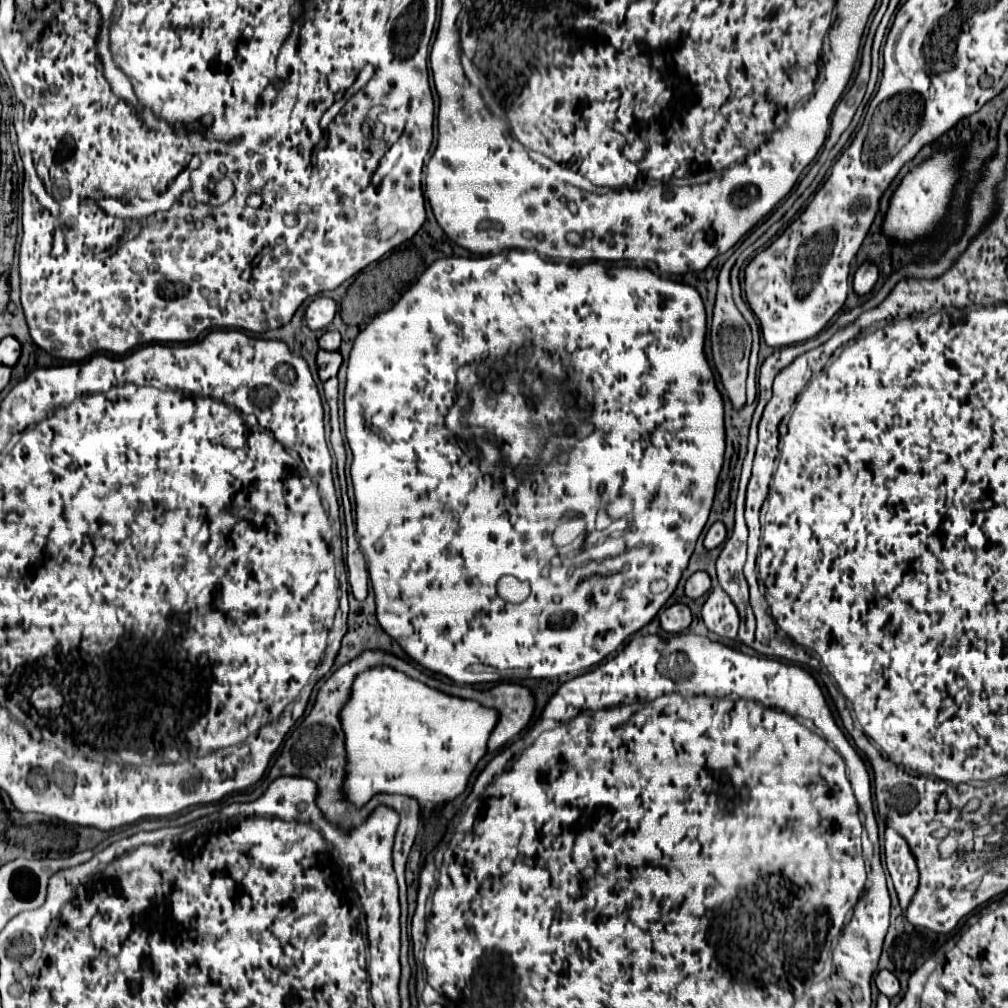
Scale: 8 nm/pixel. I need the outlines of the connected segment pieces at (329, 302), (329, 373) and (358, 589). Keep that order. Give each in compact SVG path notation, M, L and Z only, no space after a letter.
M317 297L309 307L307 307L307 313L305 313L305 319L307 319L307 325L317 331L317 329L325 329L333 317L335 317L335 311L337 311L337 303L329 297Z
M319 351L317 353L317 367L319 367L319 379L327 381L337 375L341 367L341 353L339 351Z
M347 531L347 571L349 571L349 585L355 595L355 599L363 601L367 597L367 563L359 549L359 543L355 539L353 531Z

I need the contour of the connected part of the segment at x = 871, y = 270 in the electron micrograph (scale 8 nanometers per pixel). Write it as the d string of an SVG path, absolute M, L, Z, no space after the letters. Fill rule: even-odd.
M863 263L863 265L857 269L855 277L853 277L853 291L855 291L859 297L861 297L861 295L867 295L867 293L873 289L877 277L879 277L877 267L871 265L871 263Z

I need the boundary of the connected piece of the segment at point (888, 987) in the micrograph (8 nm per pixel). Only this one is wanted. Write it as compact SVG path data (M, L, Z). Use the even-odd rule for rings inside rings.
M883 969L883 971L877 973L877 977L875 977L875 985L877 985L879 993L887 995L889 999L895 997L895 995L899 993L899 981L897 981L897 977L895 977L891 971L887 971L887 969Z

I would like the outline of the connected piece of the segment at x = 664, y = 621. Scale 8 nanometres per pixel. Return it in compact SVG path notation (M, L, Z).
M675 603L675 605L667 607L665 611L661 611L659 621L661 621L663 631L681 633L691 625L691 609L683 603Z

